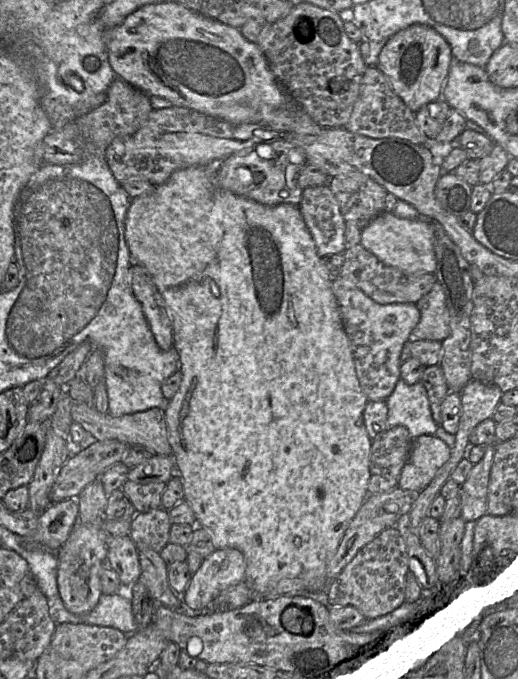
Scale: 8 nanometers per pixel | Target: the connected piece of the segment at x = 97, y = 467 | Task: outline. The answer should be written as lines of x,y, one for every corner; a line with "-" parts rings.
115,440
96,441
71,455
57,473
49,494
51,503
76,499
87,485
99,479
109,467
121,463
130,446

